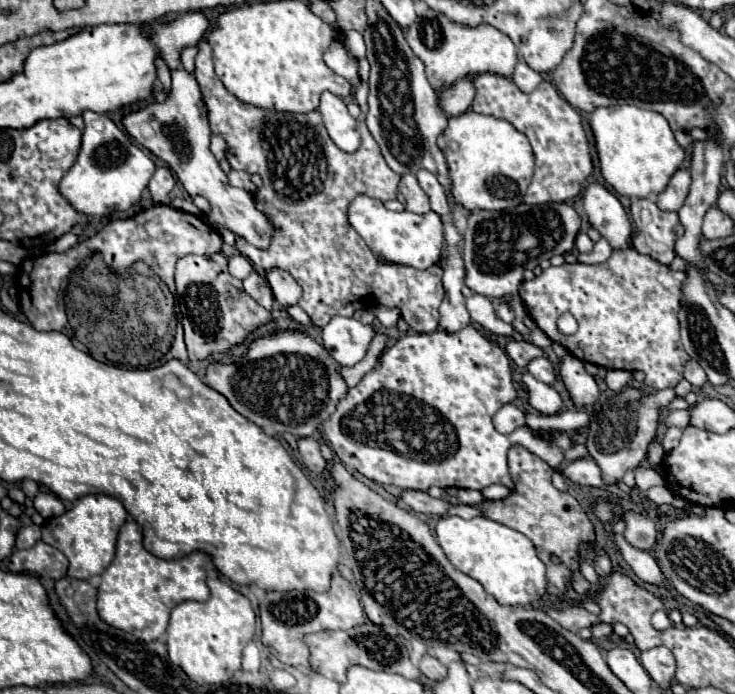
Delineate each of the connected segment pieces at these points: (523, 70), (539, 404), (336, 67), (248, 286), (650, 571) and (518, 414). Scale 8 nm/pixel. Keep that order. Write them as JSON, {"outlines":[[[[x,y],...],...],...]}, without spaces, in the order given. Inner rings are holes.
{"outlines":[[[[520,57],[518,65],[516,65],[516,69],[514,69],[512,81],[514,81],[522,91],[530,93],[530,91],[534,91],[534,87],[538,87],[538,83],[542,81],[542,77],[540,77],[540,73],[532,71],[532,69],[526,65],[526,61]]],[[[530,373],[522,375],[522,383],[528,389],[528,403],[542,415],[554,415],[562,409],[560,395],[550,387],[534,379]]],[[[336,39],[334,45],[330,47],[330,51],[326,51],[324,61],[326,61],[326,65],[328,65],[334,73],[342,75],[352,87],[358,87],[358,85],[360,85],[358,61],[352,59],[352,57],[346,53],[346,49],[344,49],[344,45],[342,45],[340,39]]],[[[252,271],[252,273],[244,279],[244,291],[246,291],[252,299],[256,299],[264,309],[268,309],[268,311],[272,309],[272,305],[274,305],[274,295],[272,295],[272,289],[270,289],[270,285],[268,285],[268,281],[266,281],[264,275]]],[[[620,533],[614,535],[614,541],[616,541],[616,547],[622,553],[624,561],[636,573],[636,577],[640,577],[644,583],[652,583],[652,585],[658,585],[658,587],[664,587],[666,585],[666,577],[660,571],[656,559],[650,553],[640,551],[640,549],[634,549]]],[[[506,403],[496,411],[496,415],[492,417],[492,423],[500,433],[512,433],[514,429],[524,425],[524,413],[512,403]]]]}

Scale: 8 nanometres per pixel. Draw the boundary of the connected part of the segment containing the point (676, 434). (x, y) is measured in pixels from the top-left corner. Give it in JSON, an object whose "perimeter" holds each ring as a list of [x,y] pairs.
{"perimeter":[[[670,427],[670,429],[666,431],[666,435],[664,435],[664,439],[662,439],[664,453],[672,451],[672,449],[678,445],[678,441],[680,441],[680,435],[682,435],[682,429],[678,429],[678,427]]]}

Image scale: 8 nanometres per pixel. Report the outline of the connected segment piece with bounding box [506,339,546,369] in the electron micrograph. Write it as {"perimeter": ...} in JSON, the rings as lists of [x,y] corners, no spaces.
{"perimeter":[[[508,341],[508,345],[506,345],[506,353],[512,357],[512,361],[518,365],[518,367],[526,367],[532,359],[536,359],[536,357],[546,357],[546,353],[544,353],[544,349],[540,349],[540,347],[536,347],[536,345],[532,345],[532,343],[528,343],[528,341]]]}

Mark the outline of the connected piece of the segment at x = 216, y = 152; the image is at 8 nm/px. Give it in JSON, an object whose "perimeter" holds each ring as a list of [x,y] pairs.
{"perimeter":[[[212,134],[210,150],[212,151],[213,155],[216,157],[217,161],[220,161],[225,157],[227,151],[227,144],[224,141],[224,139],[222,139],[222,137]]]}

